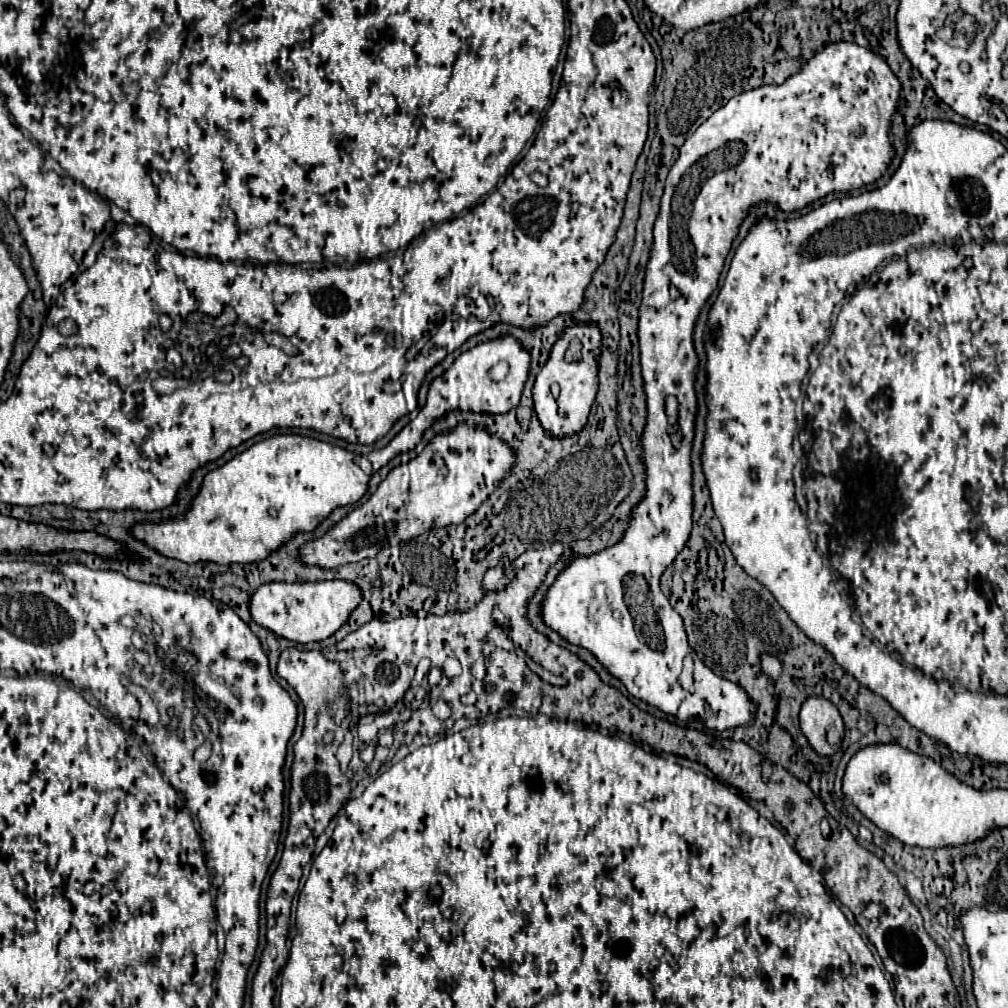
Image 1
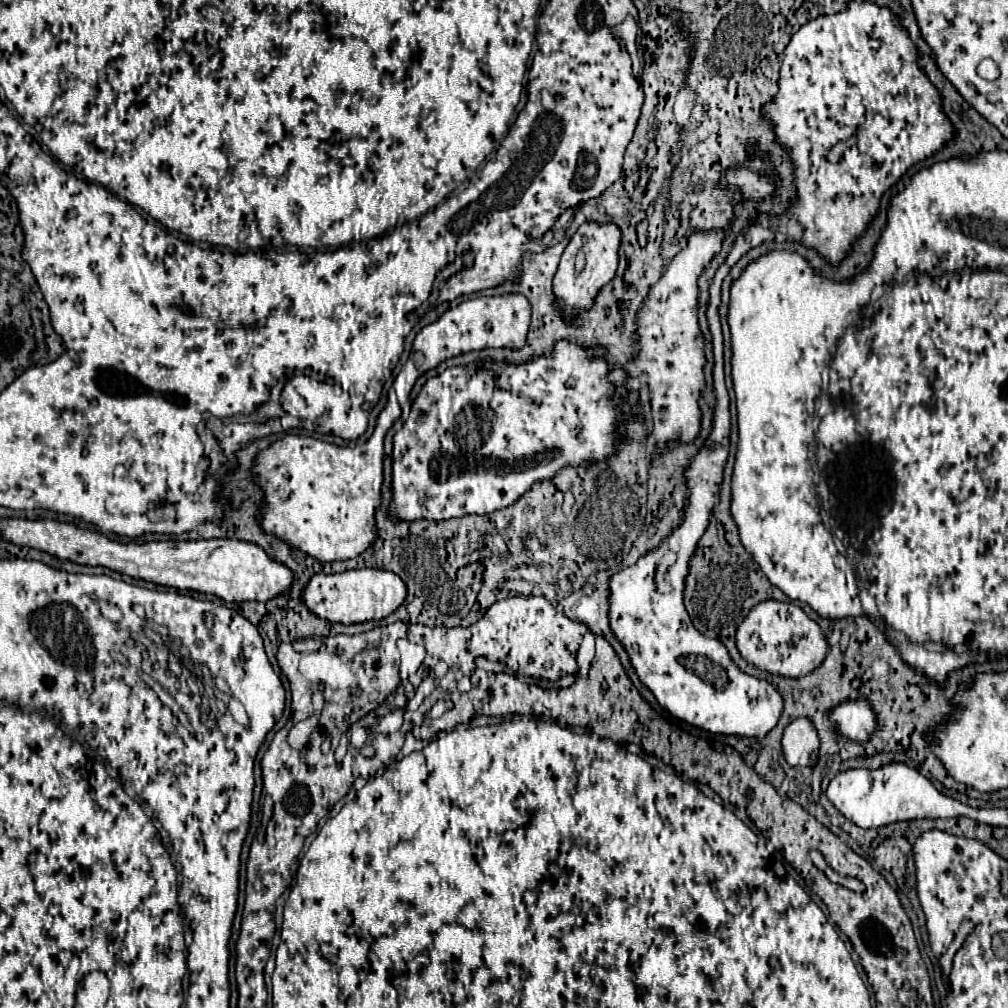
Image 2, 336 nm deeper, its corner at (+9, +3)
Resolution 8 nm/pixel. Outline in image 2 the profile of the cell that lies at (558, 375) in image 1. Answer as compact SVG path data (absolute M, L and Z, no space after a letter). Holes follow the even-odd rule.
M583 223L569 241L561 257L559 269L553 277L555 309L567 325L575 323L575 319L583 311L593 309L595 297L613 279L617 269L619 243L621 243L621 233L617 225L597 225L597 223Z

